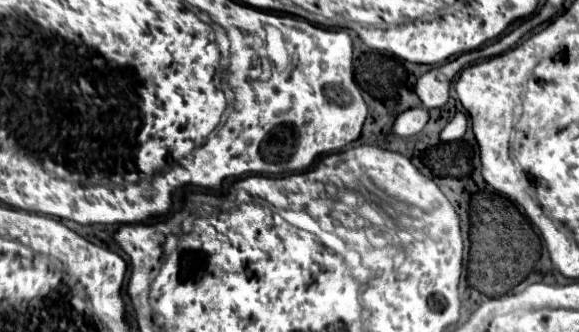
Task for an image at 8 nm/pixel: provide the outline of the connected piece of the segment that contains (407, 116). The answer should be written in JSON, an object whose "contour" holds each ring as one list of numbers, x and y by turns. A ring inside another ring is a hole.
{"contour":[[419,106,419,108,411,108,411,110,405,110,397,116,397,120,393,122,389,134,391,136,397,136,397,138,409,138,409,136,415,136,423,130,423,126,427,124,429,120,429,112]]}

